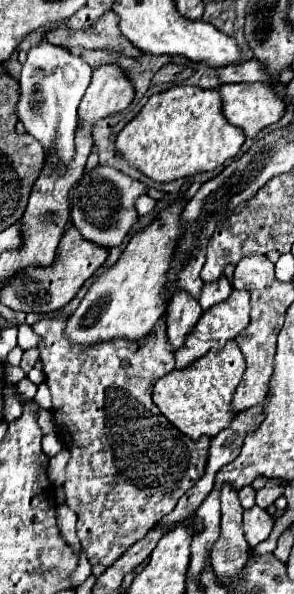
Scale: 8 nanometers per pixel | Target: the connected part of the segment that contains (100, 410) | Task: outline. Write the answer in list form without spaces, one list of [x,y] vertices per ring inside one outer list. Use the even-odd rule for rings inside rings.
[[[60,316],[60,318],[46,318],[46,320],[40,320],[36,322],[32,328],[36,334],[40,334],[44,338],[44,346],[40,348],[40,360],[44,364],[44,370],[46,370],[46,382],[50,386],[50,394],[52,394],[52,414],[56,418],[56,426],[64,438],[64,442],[70,446],[70,452],[72,452],[72,458],[68,462],[68,474],[66,474],[66,482],[64,482],[64,490],[66,490],[66,504],[70,506],[72,512],[76,512],[78,516],[78,524],[76,524],[76,530],[78,530],[78,538],[80,538],[80,544],[82,544],[82,550],[86,552],[88,556],[88,562],[94,566],[94,564],[102,564],[102,566],[110,566],[114,564],[122,552],[132,546],[136,540],[144,538],[152,526],[166,514],[170,514],[176,506],[176,502],[180,500],[180,496],[184,496],[204,474],[204,468],[206,468],[206,462],[208,462],[208,448],[210,448],[210,438],[208,436],[202,436],[200,440],[192,440],[188,436],[184,436],[180,430],[176,430],[166,418],[162,412],[158,412],[156,404],[152,402],[152,388],[156,384],[156,380],[164,378],[166,374],[170,374],[174,370],[174,352],[172,348],[168,346],[166,342],[166,324],[158,322],[150,332],[152,332],[152,338],[148,340],[138,340],[138,342],[128,342],[128,340],[110,340],[110,342],[100,342],[100,344],[92,344],[88,348],[80,348],[80,346],[74,346],[70,344],[64,336],[62,336],[62,330],[66,326],[66,318]]]

